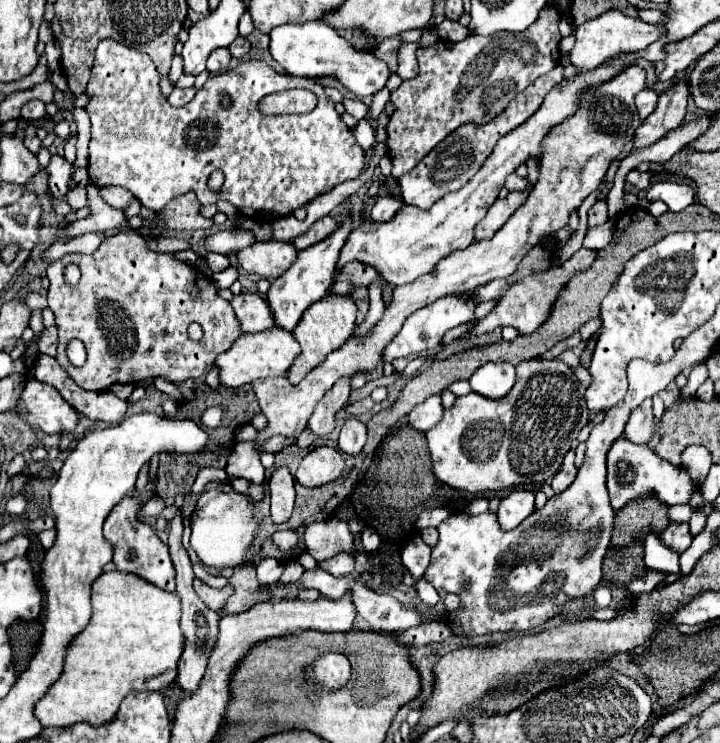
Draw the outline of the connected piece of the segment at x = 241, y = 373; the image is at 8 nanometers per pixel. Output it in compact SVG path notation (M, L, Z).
M272 327L262 333L254 333L254 335L240 335L226 353L220 353L216 357L216 367L220 369L220 373L218 373L220 385L236 389L246 383L256 381L258 377L286 375L286 371L290 369L290 365L296 359L296 353L300 353L300 345L292 337L292 333L288 333L280 327Z

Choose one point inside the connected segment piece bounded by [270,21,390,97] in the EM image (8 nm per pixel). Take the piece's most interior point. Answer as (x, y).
(312, 49)

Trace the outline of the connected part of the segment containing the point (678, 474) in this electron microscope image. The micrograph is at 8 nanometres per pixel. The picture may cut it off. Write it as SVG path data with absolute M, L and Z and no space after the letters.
M620 437L618 441L614 441L612 449L608 451L608 493L614 511L620 511L628 503L646 499L650 495L654 495L664 505L688 505L696 489L698 485L692 481L686 469L668 463L646 445L640 447Z

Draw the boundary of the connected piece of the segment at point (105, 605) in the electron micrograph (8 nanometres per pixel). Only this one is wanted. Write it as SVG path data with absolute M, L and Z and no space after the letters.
M102 573L92 585L92 619L88 627L70 643L64 673L48 689L46 697L38 701L34 715L44 727L66 727L74 723L88 723L100 727L114 719L122 699L130 691L162 691L176 681L178 659L184 651L184 633L180 629L180 597L176 593L162 591L152 583L132 573Z

